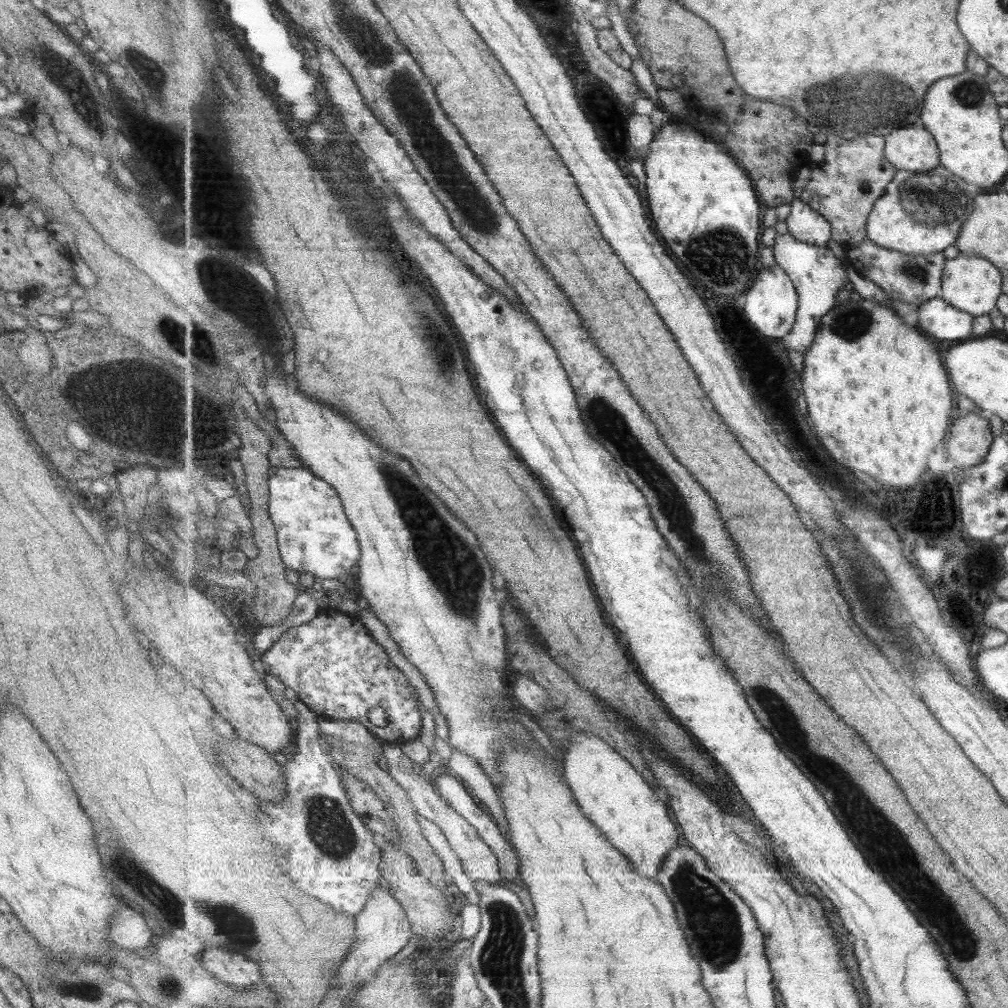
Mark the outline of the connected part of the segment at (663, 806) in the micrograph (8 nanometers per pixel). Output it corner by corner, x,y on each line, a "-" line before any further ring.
575,732
569,740
571,745
567,746
563,762
564,766
567,766
567,784
571,784
578,805
585,815
601,828
603,834
606,834
607,841
631,861
641,876
655,880
662,871
667,855
684,841
677,832
677,821
667,800
654,789
646,777
637,772
631,762
611,748
603,738
585,732

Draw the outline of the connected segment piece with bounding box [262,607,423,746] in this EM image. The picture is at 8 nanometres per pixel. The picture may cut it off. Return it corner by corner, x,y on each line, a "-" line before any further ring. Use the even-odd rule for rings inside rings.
334,607
323,609
319,616
311,620
309,624
291,627
283,632
277,644
265,652
262,659
268,666
269,674
272,673
292,688
299,695
299,700
321,717
341,722
347,720
356,722
365,726
368,732
382,743
391,745
404,745
406,742
419,738
421,734
423,718
417,708
420,698
416,688
410,684
404,672
393,664
386,648
374,639
359,617
346,615
-
373,706
380,707
387,714
388,725
386,727
377,728
369,722
367,716

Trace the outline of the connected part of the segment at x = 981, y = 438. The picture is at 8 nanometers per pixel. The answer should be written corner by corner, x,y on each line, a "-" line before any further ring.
975,410
961,414
956,420
953,420
949,437
947,438
947,442
949,442
947,455
955,461
956,466
968,470
979,466
986,459
987,451
990,450
991,440
993,440
991,432
989,432
989,426
987,426
987,419
988,415

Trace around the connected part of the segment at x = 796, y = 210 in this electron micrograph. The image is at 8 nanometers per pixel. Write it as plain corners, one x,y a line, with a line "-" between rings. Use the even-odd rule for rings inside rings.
801,197
790,206
791,212
786,221
788,232
795,239
813,247
827,247
832,240
832,227
827,217
803,202

